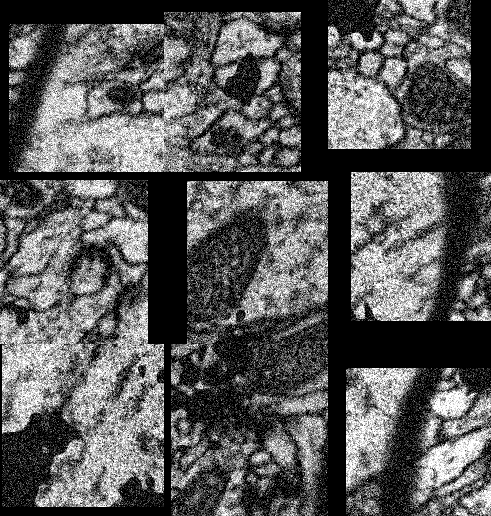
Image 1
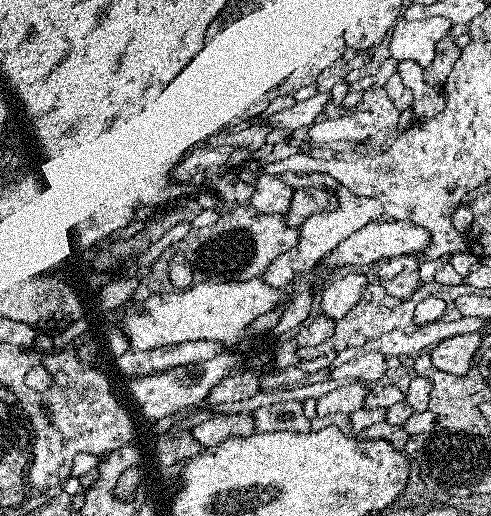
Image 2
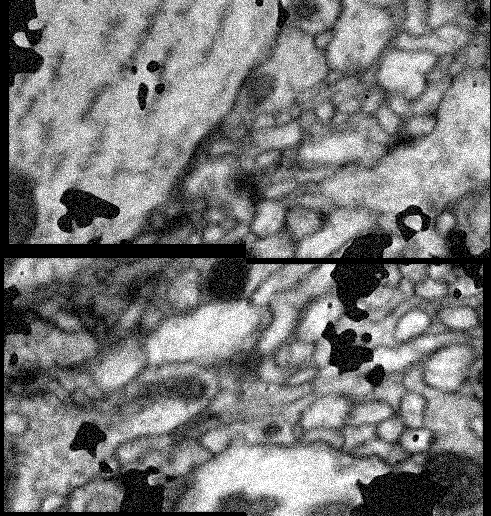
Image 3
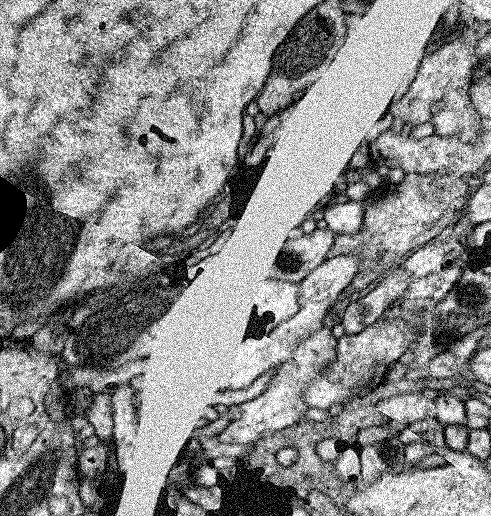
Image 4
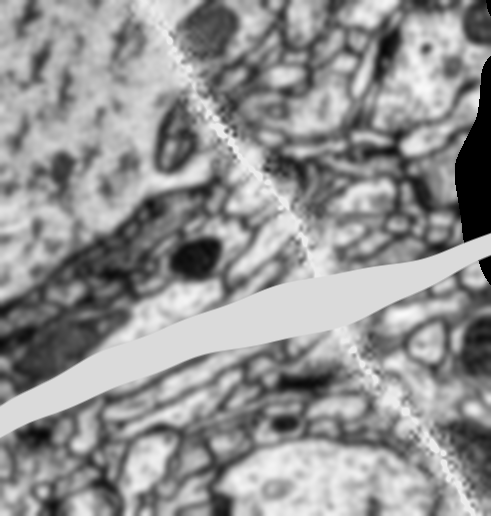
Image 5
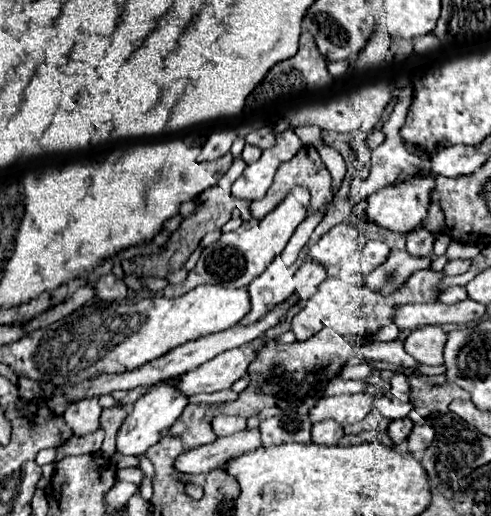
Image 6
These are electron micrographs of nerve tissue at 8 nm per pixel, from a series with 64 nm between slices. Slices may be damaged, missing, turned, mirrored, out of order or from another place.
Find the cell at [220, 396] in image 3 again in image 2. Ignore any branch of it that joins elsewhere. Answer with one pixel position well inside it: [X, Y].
[240, 388]

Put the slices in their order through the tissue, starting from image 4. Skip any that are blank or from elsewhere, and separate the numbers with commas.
4, 1, 6, 5, 2, 3

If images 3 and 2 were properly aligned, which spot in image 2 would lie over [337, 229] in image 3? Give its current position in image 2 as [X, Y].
[346, 214]

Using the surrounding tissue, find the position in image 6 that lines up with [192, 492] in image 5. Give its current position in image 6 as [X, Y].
[185, 464]

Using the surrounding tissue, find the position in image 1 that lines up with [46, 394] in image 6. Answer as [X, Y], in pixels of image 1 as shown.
[259, 399]

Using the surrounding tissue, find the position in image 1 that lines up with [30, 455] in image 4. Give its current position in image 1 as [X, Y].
[191, 476]

